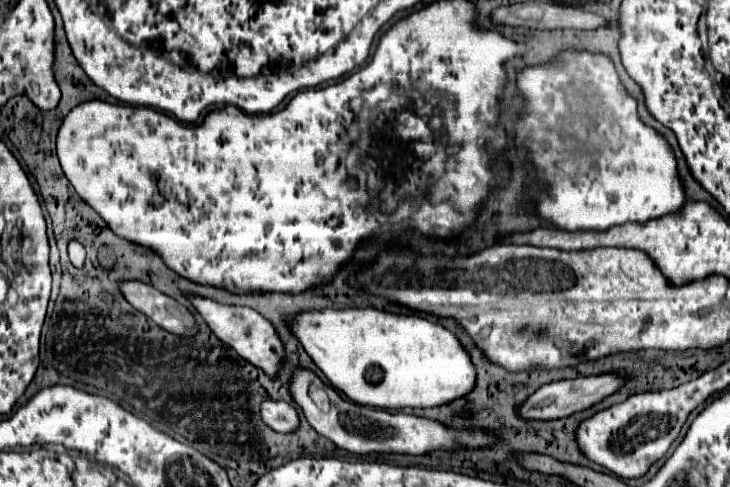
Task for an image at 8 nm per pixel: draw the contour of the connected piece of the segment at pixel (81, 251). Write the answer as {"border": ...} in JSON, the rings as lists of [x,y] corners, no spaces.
{"border":[[[71,240],[67,250],[69,250],[71,264],[73,266],[83,266],[83,262],[85,262],[85,248],[83,248],[83,244],[79,244],[77,240]]]}

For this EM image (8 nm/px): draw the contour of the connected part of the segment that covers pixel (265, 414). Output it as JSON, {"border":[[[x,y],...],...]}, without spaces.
{"border":[[[275,400],[263,402],[261,418],[275,432],[293,432],[299,424],[297,410],[293,406],[289,406],[287,402],[275,402]]]}

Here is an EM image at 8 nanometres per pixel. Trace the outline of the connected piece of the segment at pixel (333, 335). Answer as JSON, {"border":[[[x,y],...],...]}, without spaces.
{"border":[[[349,308],[349,310],[309,310],[285,316],[285,322],[293,336],[303,344],[311,360],[321,368],[329,382],[341,390],[347,398],[363,406],[377,408],[429,408],[451,402],[473,390],[475,370],[469,354],[459,340],[441,324],[421,316],[387,314],[373,308]]]}

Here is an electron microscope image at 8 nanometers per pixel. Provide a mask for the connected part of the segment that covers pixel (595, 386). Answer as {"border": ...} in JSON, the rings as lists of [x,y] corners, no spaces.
{"border":[[[605,374],[605,376],[589,376],[589,378],[577,378],[577,380],[561,380],[541,386],[535,394],[531,394],[519,408],[517,414],[523,420],[553,420],[553,418],[565,418],[579,410],[585,410],[597,402],[601,402],[605,396],[615,392],[621,386],[621,380],[617,376]]]}

